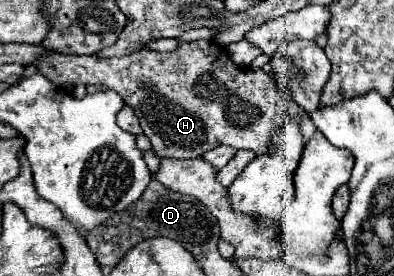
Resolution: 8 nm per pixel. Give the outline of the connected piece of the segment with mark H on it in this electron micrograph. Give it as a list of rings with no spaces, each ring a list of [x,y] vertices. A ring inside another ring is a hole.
[[[196,40],[188,44],[180,44],[174,52],[150,52],[138,50],[136,54],[126,54],[120,58],[96,58],[96,56],[72,56],[72,54],[46,54],[40,62],[34,62],[38,74],[46,76],[60,88],[78,86],[78,84],[102,84],[106,88],[116,90],[124,102],[134,108],[140,126],[158,158],[200,158],[204,152],[212,150],[218,144],[232,146],[236,150],[254,150],[258,156],[266,154],[272,144],[272,134],[276,128],[282,126],[286,116],[296,114],[300,118],[304,138],[312,138],[316,126],[310,122],[310,116],[292,102],[292,96],[276,84],[272,72],[256,70],[256,68],[242,68],[236,66],[226,48],[218,46],[212,40]]]

